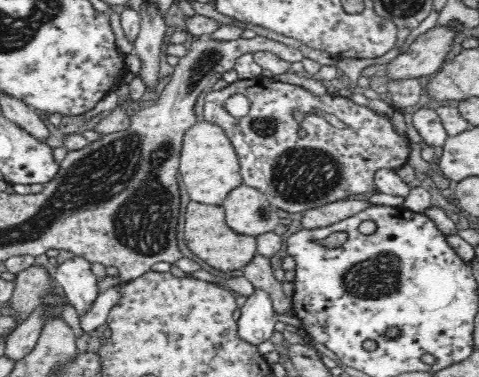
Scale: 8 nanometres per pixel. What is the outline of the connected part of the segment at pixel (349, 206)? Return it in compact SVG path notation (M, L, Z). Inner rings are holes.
M354 198L327 203L327 205L319 207L319 209L305 211L302 215L301 225L308 230L326 228L373 206L374 204L369 200L356 201Z

